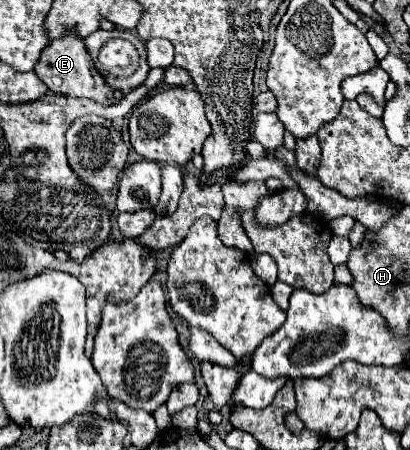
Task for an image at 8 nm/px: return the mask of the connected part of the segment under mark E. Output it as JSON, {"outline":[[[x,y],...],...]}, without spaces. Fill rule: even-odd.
{"outline":[[[66,33],[66,37],[52,41],[48,45],[48,49],[44,49],[44,53],[42,53],[34,71],[48,85],[48,89],[52,93],[70,95],[70,97],[84,97],[84,99],[92,99],[92,101],[102,103],[102,105],[114,105],[124,97],[122,91],[110,89],[110,85],[98,73],[94,61],[90,59],[84,41],[76,33]]]}

